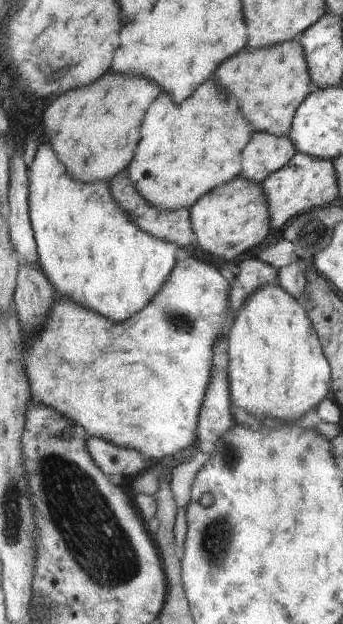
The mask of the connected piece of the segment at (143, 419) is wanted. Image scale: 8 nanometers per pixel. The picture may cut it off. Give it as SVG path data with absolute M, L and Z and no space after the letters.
M188 257L176 265L168 283L164 283L163 290L158 291L156 297L152 297L152 301L142 311L138 311L136 315L122 323L108 321L106 317L94 313L92 309L86 309L66 297L58 297L52 306L51 314L48 315L48 323L44 323L44 327L34 337L24 337L24 369L30 383L31 399L34 399L34 403L52 407L54 411L64 415L68 421L72 421L72 424L84 427L84 431L88 431L88 436L101 438L117 447L140 451L144 457L154 463L177 459L182 449L186 449L196 439L196 431L199 430L200 409L204 405L204 395L207 394L208 383L212 381L212 373L214 373L212 363L214 363L216 343L220 343L222 337L227 337L230 323L234 321L234 315L236 315L230 311L228 299L231 295L232 281L222 277L210 263Z

